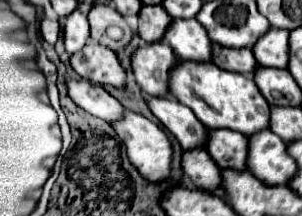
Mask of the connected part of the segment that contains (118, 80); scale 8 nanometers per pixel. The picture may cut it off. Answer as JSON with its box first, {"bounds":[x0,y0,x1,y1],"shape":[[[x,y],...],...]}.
{"bounds":[71,41,125,87],"shape":[[[89,41],[81,53],[71,55],[71,67],[79,77],[89,79],[91,83],[113,87],[125,85],[125,71],[119,65],[115,53],[93,41]]]}

